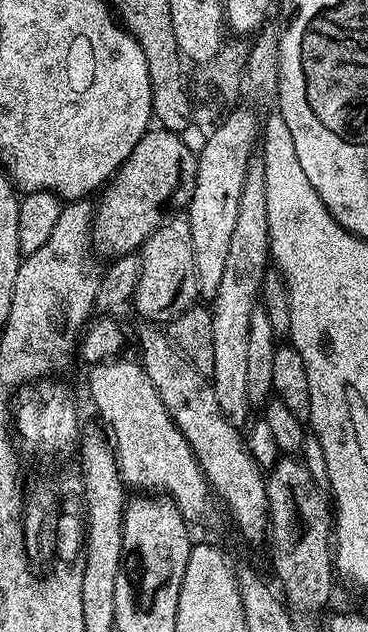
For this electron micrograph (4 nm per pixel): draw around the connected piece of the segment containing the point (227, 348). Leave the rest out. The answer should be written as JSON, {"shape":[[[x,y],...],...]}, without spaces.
{"shape":[[[254,157],[248,162],[246,181],[242,185],[242,198],[238,201],[238,218],[234,225],[234,233],[230,237],[230,249],[226,252],[222,285],[218,285],[218,293],[210,303],[214,321],[214,373],[210,376],[210,382],[214,389],[214,397],[218,397],[218,409],[222,409],[224,416],[237,429],[243,428],[249,422],[246,360],[250,338],[250,313],[258,310],[264,275],[269,269],[266,173],[263,158]]]}

